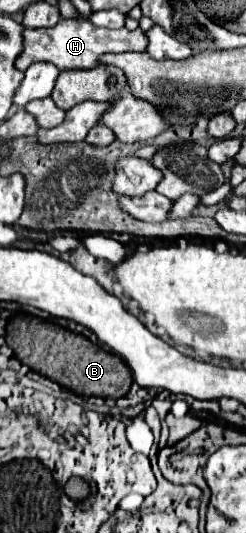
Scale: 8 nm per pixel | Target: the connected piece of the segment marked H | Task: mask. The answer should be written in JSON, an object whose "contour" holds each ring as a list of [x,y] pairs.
{"contour":[[[60,19],[54,27],[48,29],[24,29],[22,33],[22,53],[16,57],[16,69],[26,71],[30,63],[46,61],[56,65],[60,71],[68,69],[92,69],[98,65],[98,57],[104,53],[124,53],[124,51],[144,51],[146,35],[142,29],[128,31],[122,29],[102,29],[92,25],[86,19]]]}

